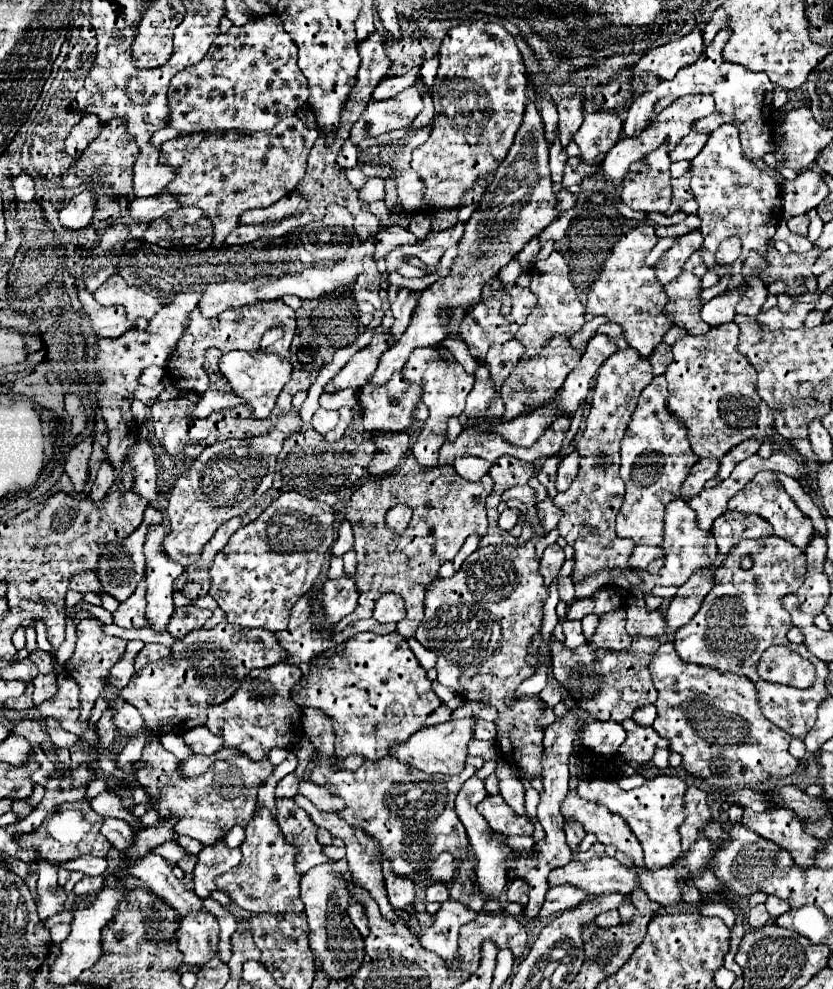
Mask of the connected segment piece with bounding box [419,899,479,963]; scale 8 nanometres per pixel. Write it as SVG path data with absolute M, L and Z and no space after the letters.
M447 899L437 911L437 921L419 933L419 943L427 951L435 951L439 957L451 963L457 951L459 929L477 919L477 911L467 905Z

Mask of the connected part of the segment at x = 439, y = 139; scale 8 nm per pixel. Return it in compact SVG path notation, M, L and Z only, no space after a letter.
M473 21L447 31L439 49L439 73L435 79L433 103L437 111L435 129L429 139L413 151L411 157L411 167L427 185L423 201L425 211L457 207L465 191L471 189L479 175L493 173L499 167L521 125L527 105L527 75L515 39L503 25L499 25L497 21Z

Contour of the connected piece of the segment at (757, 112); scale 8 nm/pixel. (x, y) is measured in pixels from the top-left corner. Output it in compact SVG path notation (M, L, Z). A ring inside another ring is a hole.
M727 29L719 31L713 43L707 47L707 51L703 51L701 57L691 67L683 67L683 71L679 71L679 75L675 75L673 81L659 83L657 87L635 97L627 113L623 133L625 137L637 137L641 131L649 127L651 121L655 121L657 113L661 113L665 107L673 103L673 99L681 95L691 95L691 93L707 93L715 99L715 111L699 121L699 133L713 133L723 123L735 125L741 131L741 143L743 143L745 155L751 161L755 161L761 171L781 177L775 169L769 169L761 159L765 153L775 151L775 147L771 145L771 129L769 129L771 127L771 101L773 101L771 81L763 73L753 73L751 69L739 67L735 63L723 63L721 49L723 49L723 43L727 43L727 35L729 35Z

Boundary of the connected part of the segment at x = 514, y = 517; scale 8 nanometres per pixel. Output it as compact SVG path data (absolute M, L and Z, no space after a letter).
M505 509L501 515L499 515L499 527L503 529L503 531L511 531L515 525L517 525L517 521L519 521L519 517L521 517L521 511L519 509Z

